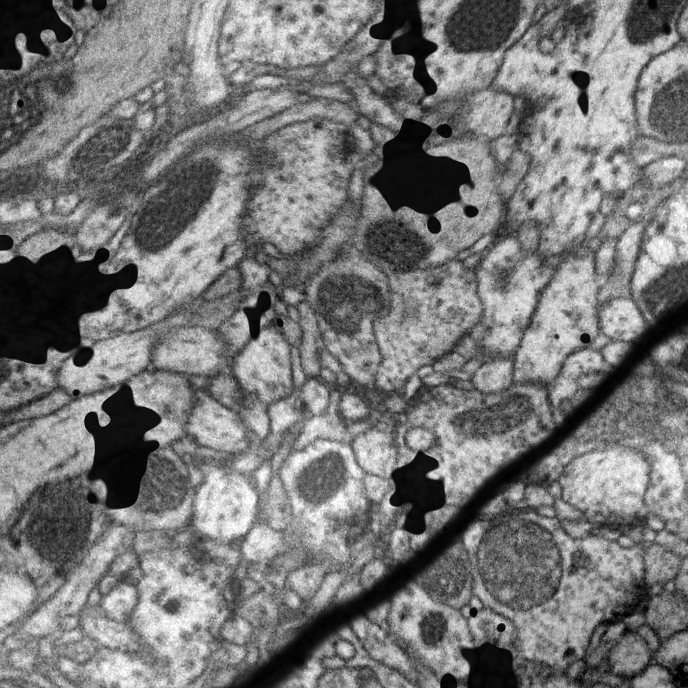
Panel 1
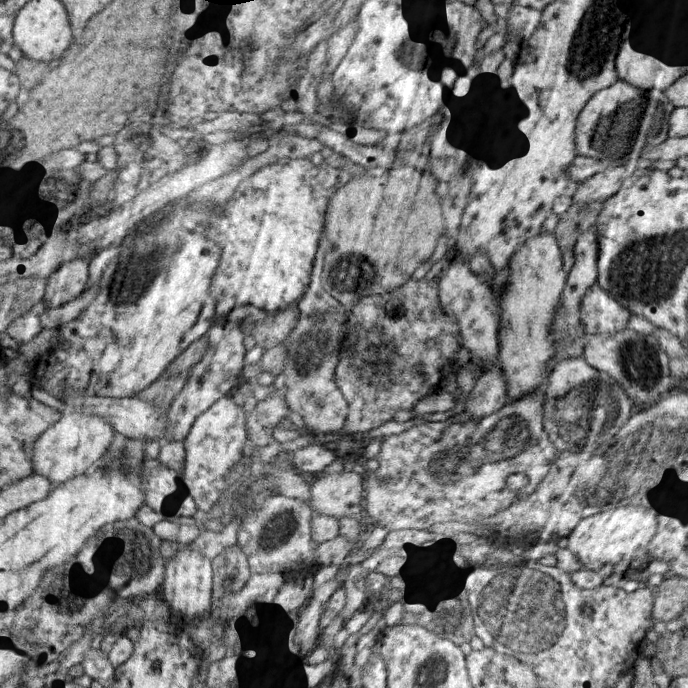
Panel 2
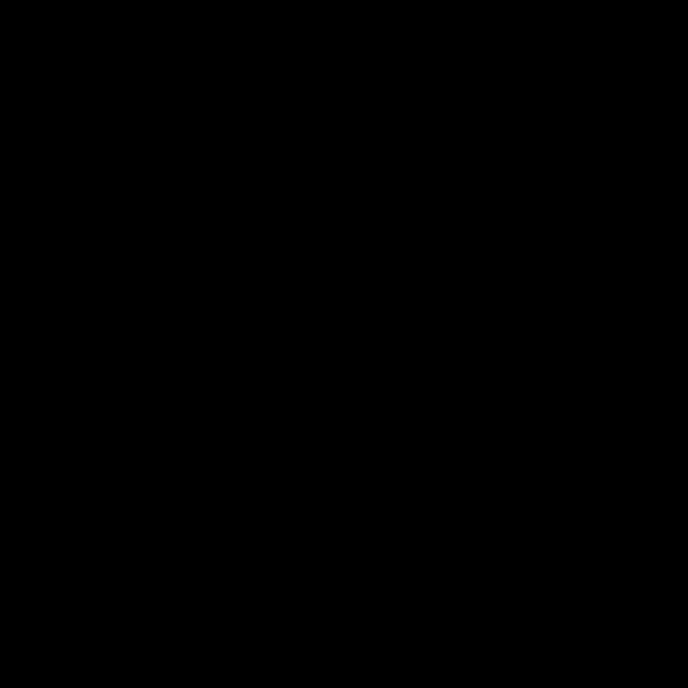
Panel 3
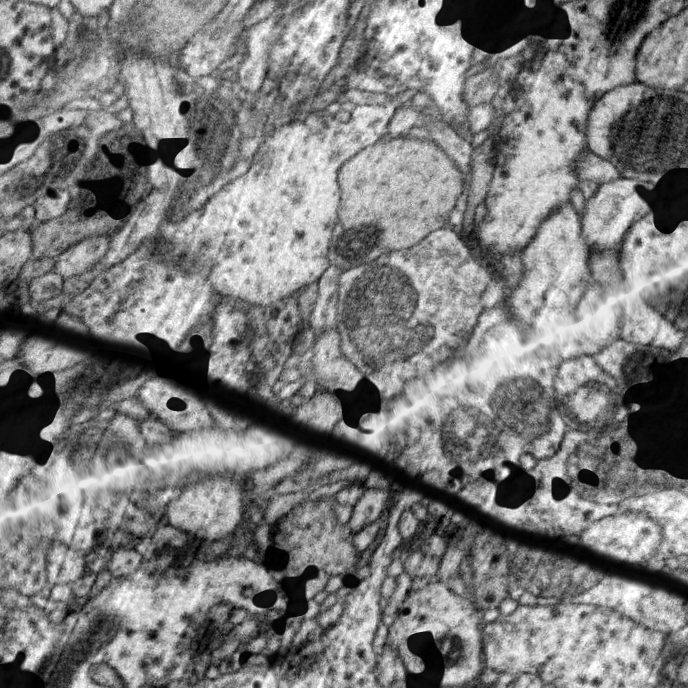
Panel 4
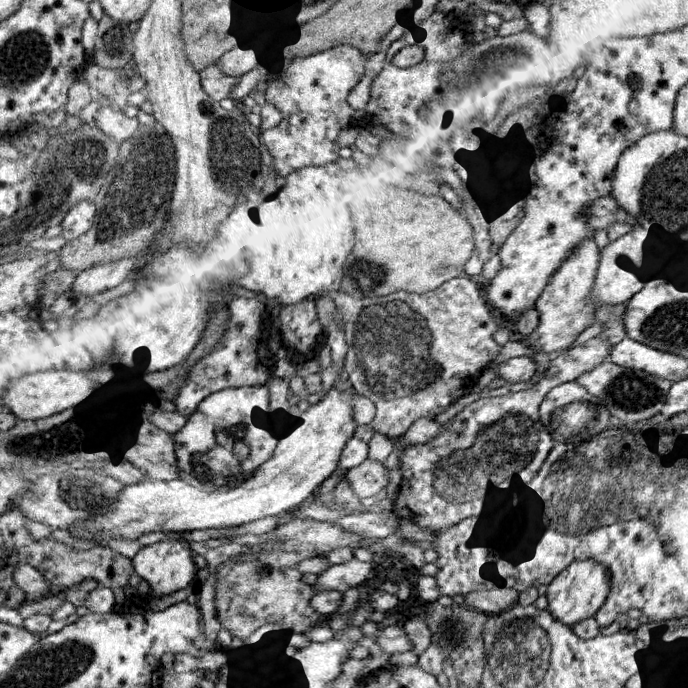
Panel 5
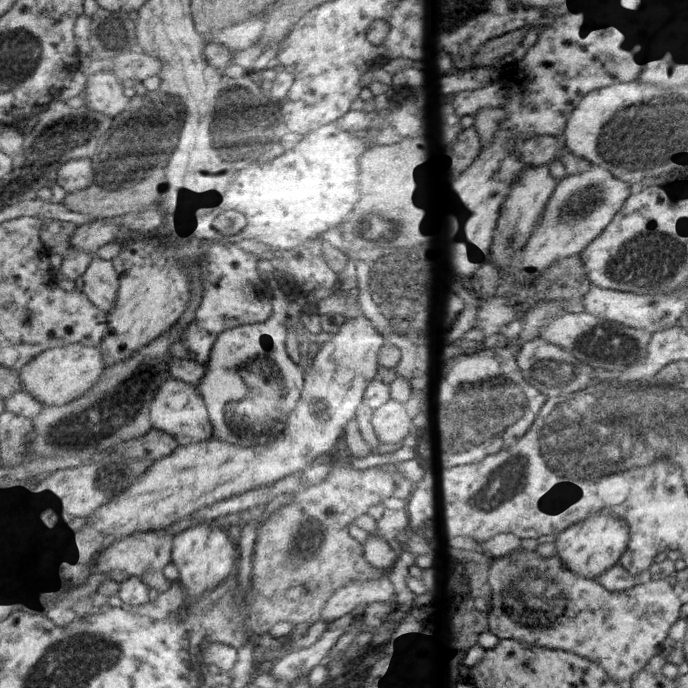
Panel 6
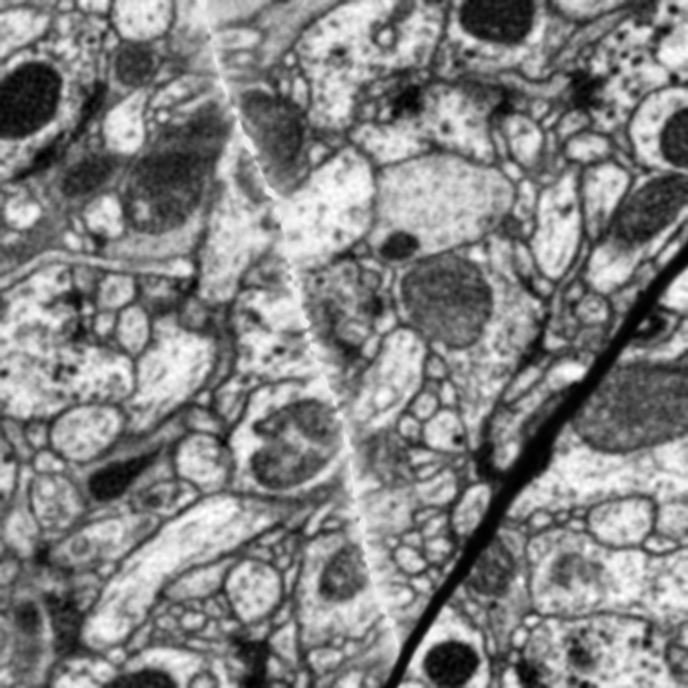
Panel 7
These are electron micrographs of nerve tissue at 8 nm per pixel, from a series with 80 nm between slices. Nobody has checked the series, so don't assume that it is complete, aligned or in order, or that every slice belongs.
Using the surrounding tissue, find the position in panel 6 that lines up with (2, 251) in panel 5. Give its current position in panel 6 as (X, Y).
(2, 207)

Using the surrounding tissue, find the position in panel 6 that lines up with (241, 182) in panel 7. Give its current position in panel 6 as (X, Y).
(207, 148)

